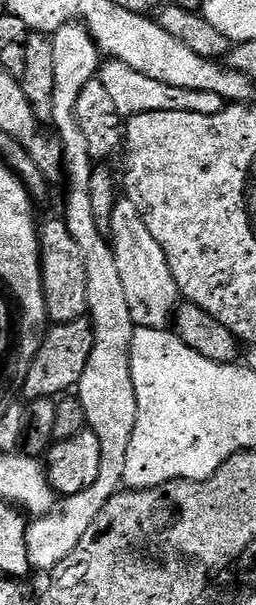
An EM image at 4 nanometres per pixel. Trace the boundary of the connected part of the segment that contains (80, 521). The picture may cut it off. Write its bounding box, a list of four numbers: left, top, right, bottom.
[27,22,136,572]

